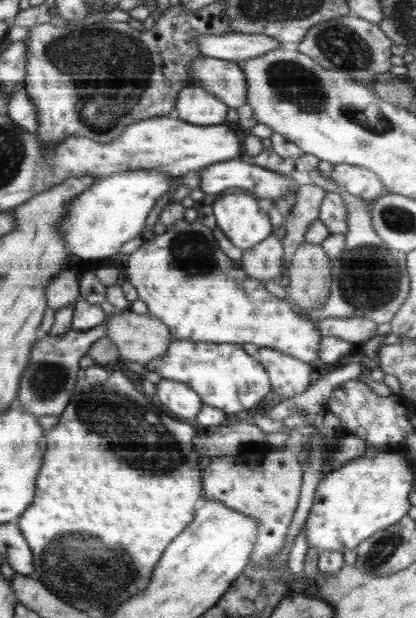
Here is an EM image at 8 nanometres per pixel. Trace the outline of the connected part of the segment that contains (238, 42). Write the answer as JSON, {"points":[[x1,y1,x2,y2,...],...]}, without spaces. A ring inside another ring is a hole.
{"points":[[230,33,219,36,196,37,196,46,204,54,204,57,219,58,222,60,243,61,256,56,265,55,266,52,287,47,262,34]]}

